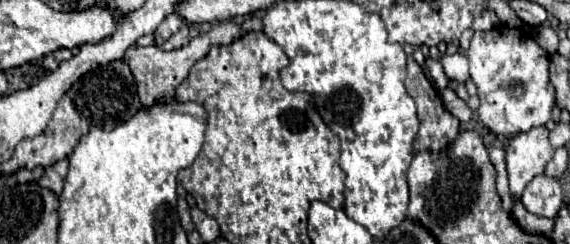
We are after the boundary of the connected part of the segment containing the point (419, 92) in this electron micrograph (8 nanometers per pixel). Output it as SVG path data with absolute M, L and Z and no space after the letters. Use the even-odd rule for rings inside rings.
M408 56L408 80L406 80L406 90L408 94L414 98L416 108L418 108L418 120L420 120L420 128L414 140L414 154L418 152L440 152L444 150L448 144L452 144L452 140L456 140L458 132L460 132L460 122L458 118L454 118L442 104L440 94L436 90L436 86L432 84L430 78L426 78L426 72L422 66L416 64L416 60L412 56Z

